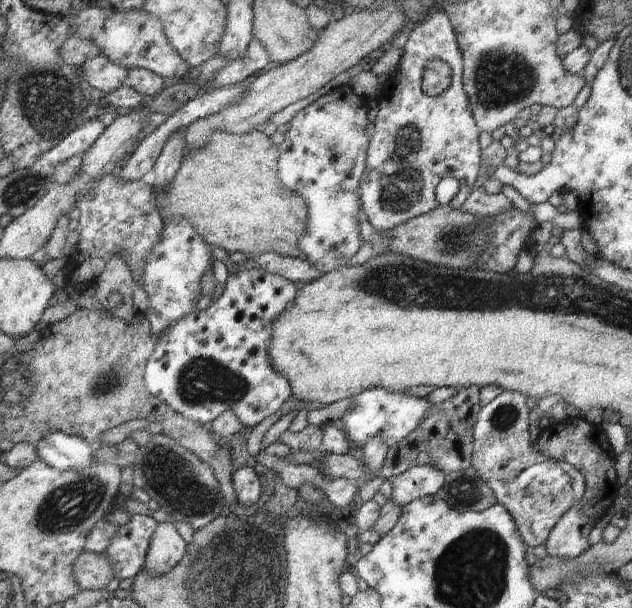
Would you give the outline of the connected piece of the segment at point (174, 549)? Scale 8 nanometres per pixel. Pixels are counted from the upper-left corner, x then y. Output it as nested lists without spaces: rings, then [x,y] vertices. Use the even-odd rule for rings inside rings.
[[[173,522],[158,523],[150,540],[143,570],[152,577],[167,574],[181,562],[187,549],[188,544]]]

